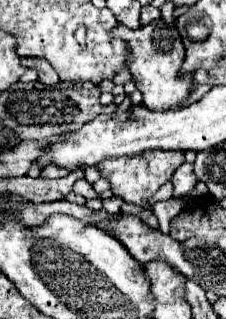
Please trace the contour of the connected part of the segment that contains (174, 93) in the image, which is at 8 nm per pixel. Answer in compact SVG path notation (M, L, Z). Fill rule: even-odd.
M164 19L152 21L148 25L140 25L138 29L126 29L124 25L116 25L116 39L126 41L130 49L130 73L136 87L144 95L144 105L152 111L174 109L180 105L190 93L190 77L178 77L180 65L184 61L184 45L176 25L168 25Z

